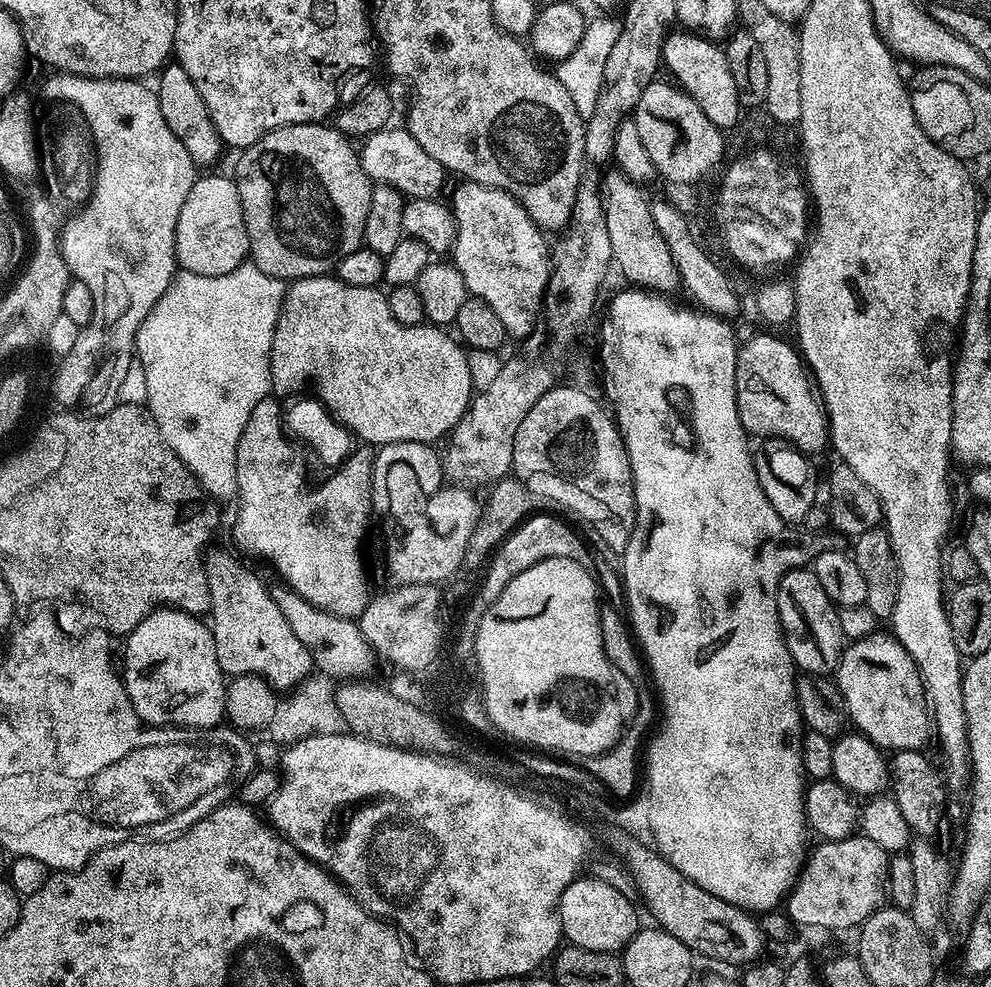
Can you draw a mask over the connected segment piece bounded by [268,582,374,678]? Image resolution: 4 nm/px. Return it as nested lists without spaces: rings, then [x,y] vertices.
[[[287,582],[279,583],[268,584],[270,598],[274,598],[278,610],[282,610],[294,634],[298,634],[298,640],[312,655],[313,665],[325,676],[331,678],[363,677],[364,668],[370,667],[372,660],[374,661],[374,653],[372,647],[364,641],[359,623],[355,619],[335,616],[333,612],[324,612],[320,608],[315,608],[305,596],[296,592]]]

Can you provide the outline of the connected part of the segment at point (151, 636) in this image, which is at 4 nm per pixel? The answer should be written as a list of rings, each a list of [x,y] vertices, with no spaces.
[[[157,608],[156,611],[151,612],[145,620],[138,622],[138,626],[134,631],[128,633],[126,643],[128,643],[128,645],[124,648],[124,672],[122,668],[122,683],[124,689],[128,691],[128,697],[134,706],[134,710],[140,715],[140,719],[145,725],[171,726],[173,728],[214,728],[225,719],[225,712],[227,710],[226,677],[218,666],[218,654],[214,650],[214,638],[212,637],[211,627],[209,627],[201,617],[180,612],[177,608]]]

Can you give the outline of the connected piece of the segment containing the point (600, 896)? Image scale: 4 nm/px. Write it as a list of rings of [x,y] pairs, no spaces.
[[[578,878],[566,890],[560,899],[558,919],[561,933],[568,944],[577,944],[586,950],[619,953],[636,936],[642,927],[642,921],[636,911],[637,905],[631,904],[614,886],[595,878]]]

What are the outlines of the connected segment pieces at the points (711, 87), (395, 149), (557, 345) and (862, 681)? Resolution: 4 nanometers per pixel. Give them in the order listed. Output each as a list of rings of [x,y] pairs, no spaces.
[[[692,30],[680,31],[673,31],[664,42],[663,67],[676,75],[675,83],[698,102],[702,114],[706,114],[716,128],[735,129],[740,123],[740,99],[734,86],[734,74],[730,74],[730,66],[726,66],[723,47]]]
[[[385,126],[374,134],[363,137],[359,145],[360,161],[366,170],[366,174],[376,184],[385,184],[394,190],[398,190],[406,198],[417,200],[418,198],[436,198],[441,195],[440,187],[444,184],[446,170],[408,132],[407,127],[392,128]]]
[[[585,167],[578,182],[578,194],[574,198],[572,213],[560,236],[550,248],[552,272],[548,276],[548,288],[542,301],[544,333],[540,344],[528,348],[521,360],[504,360],[498,378],[490,386],[479,389],[473,395],[464,417],[447,437],[448,449],[443,449],[442,463],[445,477],[453,485],[467,490],[487,489],[512,472],[514,458],[514,434],[522,426],[522,418],[530,414],[534,402],[551,388],[557,387],[576,360],[576,339],[584,323],[592,316],[596,304],[596,287],[613,263],[610,250],[610,234],[606,234],[606,214],[600,197],[601,169]]]
[[[873,634],[868,637],[867,640],[858,640],[849,643],[845,647],[844,652],[840,655],[840,665],[836,668],[834,673],[834,683],[836,688],[840,692],[840,696],[844,699],[844,710],[849,721],[854,723],[855,731],[860,735],[865,736],[866,739],[872,741],[877,748],[881,750],[895,750],[900,751],[914,751],[916,749],[923,749],[923,744],[927,742],[928,736],[930,740],[930,709],[928,707],[928,700],[924,696],[924,685],[920,682],[920,673],[916,671],[916,664],[910,658],[910,654],[904,649],[899,642],[895,640],[891,635],[885,634]]]

